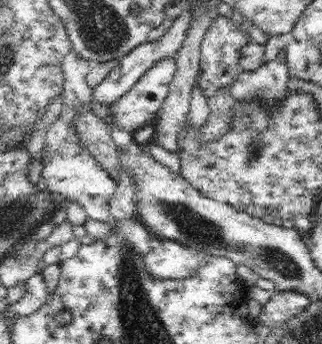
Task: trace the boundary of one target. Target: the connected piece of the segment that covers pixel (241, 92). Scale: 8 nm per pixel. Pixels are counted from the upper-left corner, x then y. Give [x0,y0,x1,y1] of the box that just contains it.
[231,50,290,108]

